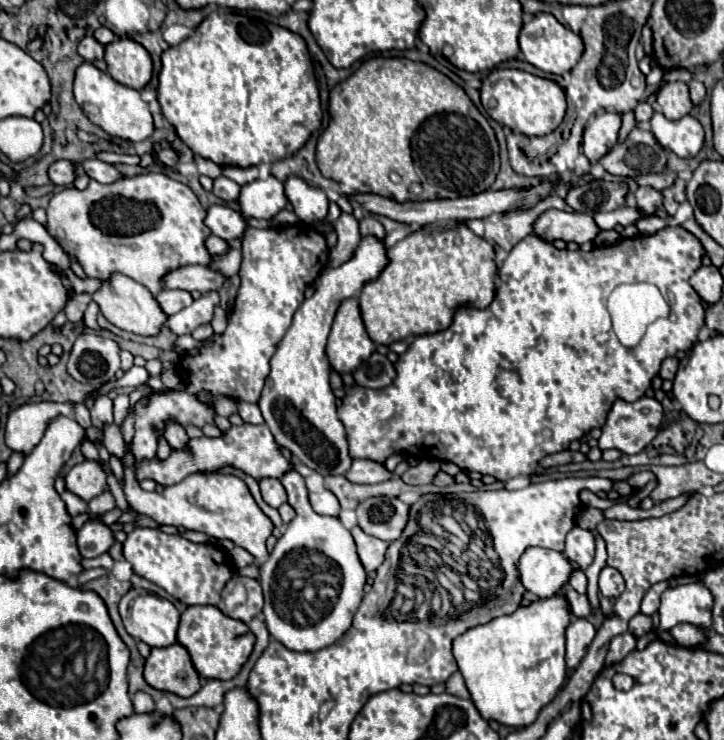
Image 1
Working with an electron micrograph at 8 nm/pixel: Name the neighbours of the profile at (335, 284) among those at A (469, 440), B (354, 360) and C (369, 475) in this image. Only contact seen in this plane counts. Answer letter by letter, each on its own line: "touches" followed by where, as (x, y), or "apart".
A: touches (344, 432)
B: touches (330, 329)
C: touches (349, 466)

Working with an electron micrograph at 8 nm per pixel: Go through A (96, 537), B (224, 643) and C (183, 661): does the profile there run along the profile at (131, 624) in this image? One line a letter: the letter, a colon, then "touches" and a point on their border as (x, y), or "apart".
A: apart
B: touches (178, 627)
C: touches (164, 647)

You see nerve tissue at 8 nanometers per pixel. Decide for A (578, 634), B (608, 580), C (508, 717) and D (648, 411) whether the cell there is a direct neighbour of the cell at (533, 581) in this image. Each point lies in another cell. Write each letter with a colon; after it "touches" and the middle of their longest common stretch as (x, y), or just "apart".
A: apart
B: apart
C: touches (551, 597)
D: apart

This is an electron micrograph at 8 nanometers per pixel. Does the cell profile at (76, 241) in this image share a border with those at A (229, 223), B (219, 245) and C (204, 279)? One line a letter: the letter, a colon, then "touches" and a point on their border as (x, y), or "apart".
A: touches (205, 223)
B: touches (207, 247)
C: touches (182, 267)

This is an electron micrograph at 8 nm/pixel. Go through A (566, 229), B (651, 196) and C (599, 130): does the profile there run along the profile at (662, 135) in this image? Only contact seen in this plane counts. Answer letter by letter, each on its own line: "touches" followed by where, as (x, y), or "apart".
A: apart
B: apart
C: apart

